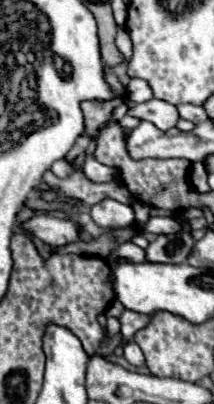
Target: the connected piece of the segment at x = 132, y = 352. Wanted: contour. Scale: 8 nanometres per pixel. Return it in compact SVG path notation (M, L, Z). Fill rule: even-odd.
M130 341L130 343L124 345L124 357L128 359L128 363L132 363L132 365L136 365L136 367L144 365L144 355L142 355L140 347L138 347L134 341Z

